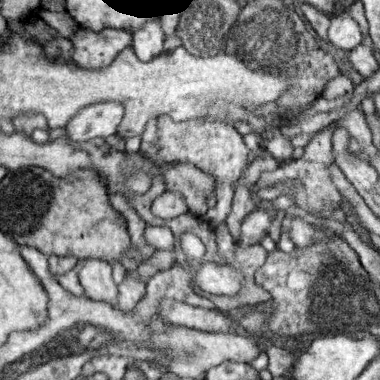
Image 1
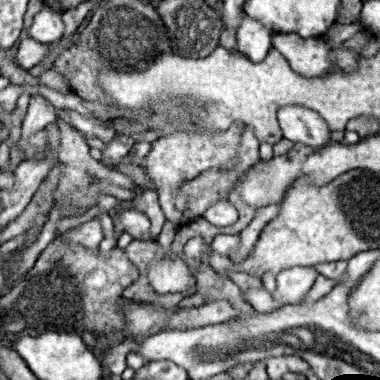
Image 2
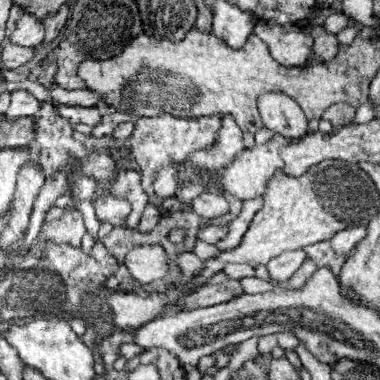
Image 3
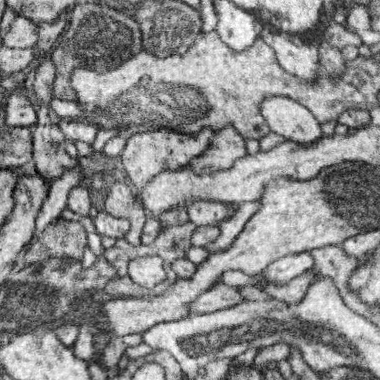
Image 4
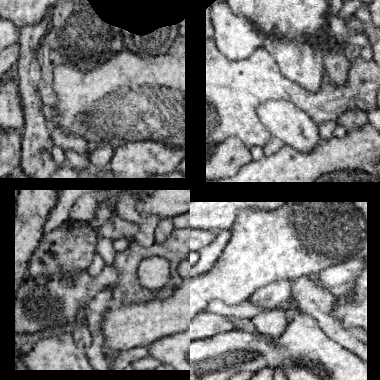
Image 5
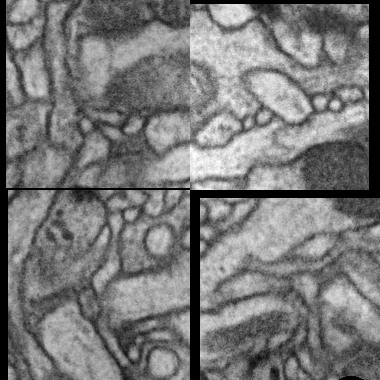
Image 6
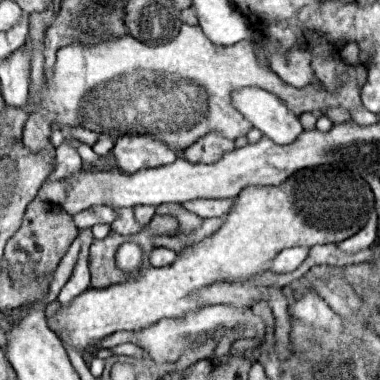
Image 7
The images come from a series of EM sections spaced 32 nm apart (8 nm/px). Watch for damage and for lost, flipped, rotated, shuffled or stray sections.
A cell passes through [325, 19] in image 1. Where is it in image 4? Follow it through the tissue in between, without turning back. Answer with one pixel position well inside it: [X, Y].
[49, 32]

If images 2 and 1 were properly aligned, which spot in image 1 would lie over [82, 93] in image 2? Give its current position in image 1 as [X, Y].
[310, 95]

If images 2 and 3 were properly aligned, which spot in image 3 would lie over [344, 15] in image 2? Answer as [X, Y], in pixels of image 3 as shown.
[321, 0]

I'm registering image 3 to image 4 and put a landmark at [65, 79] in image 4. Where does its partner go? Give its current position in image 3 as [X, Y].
[68, 70]

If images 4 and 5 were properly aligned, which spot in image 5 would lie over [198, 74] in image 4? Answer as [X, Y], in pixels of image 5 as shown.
[180, 79]

